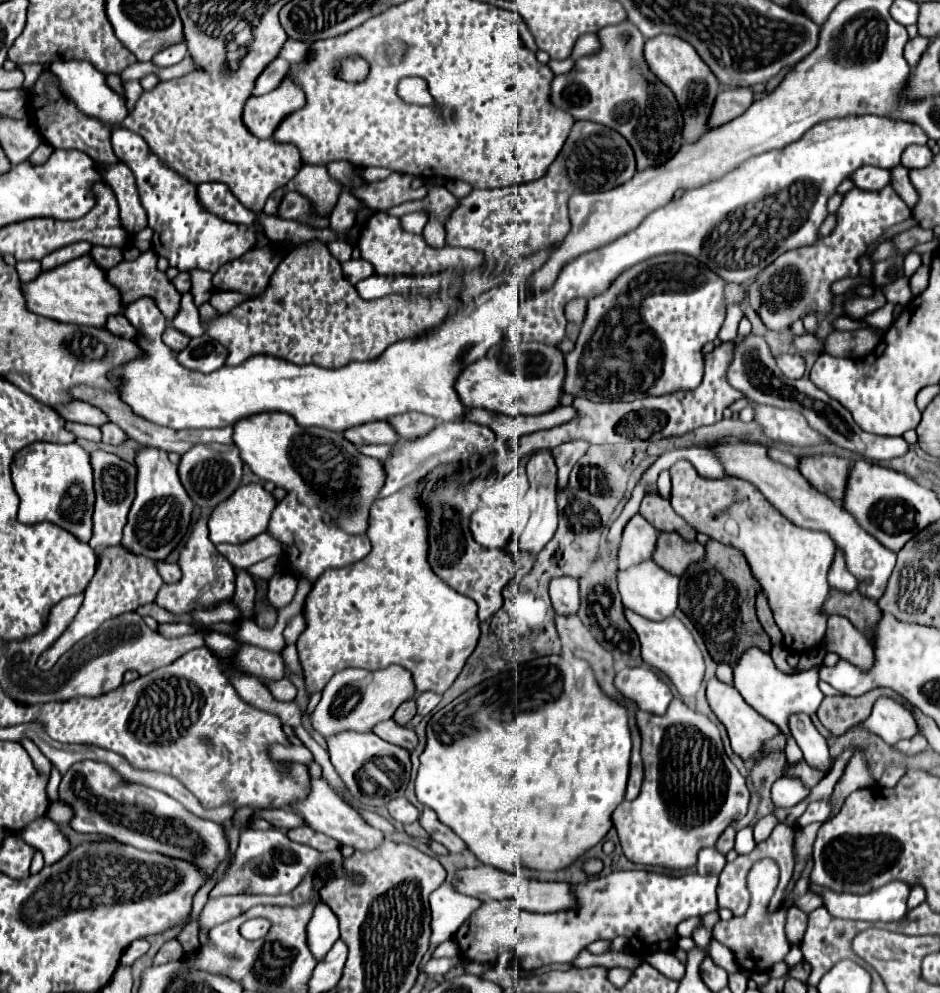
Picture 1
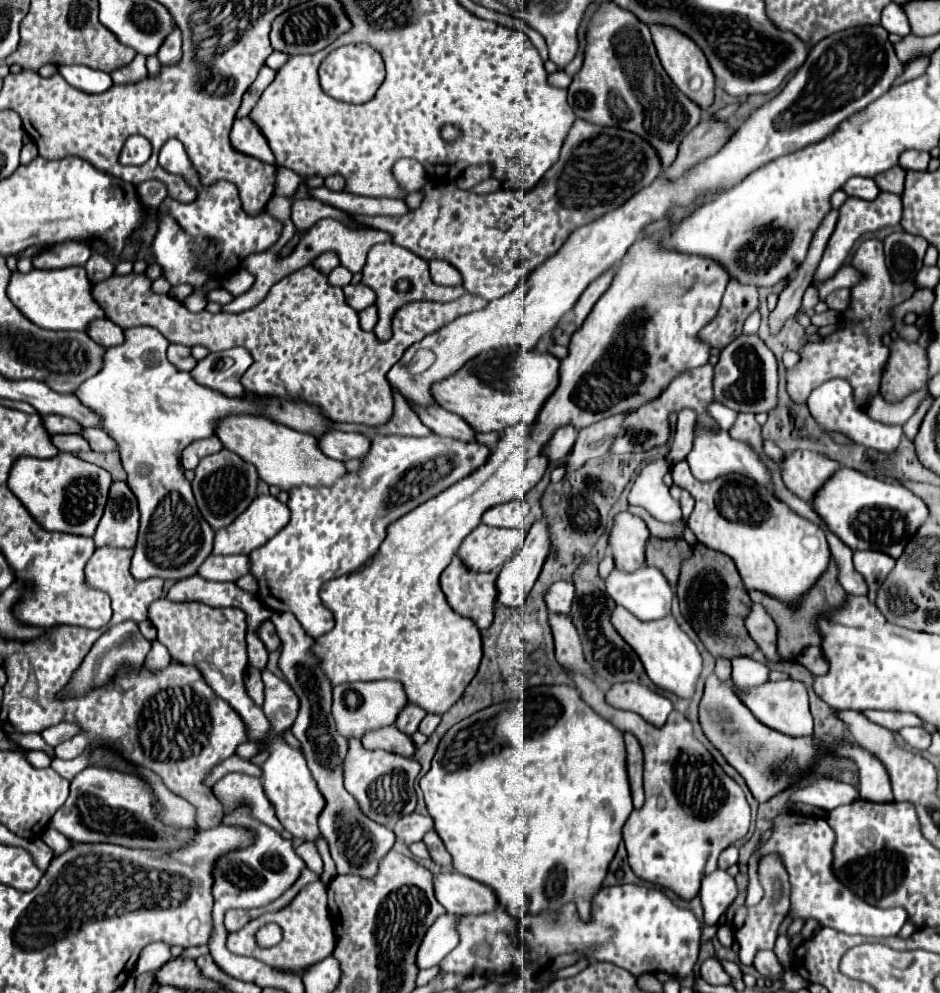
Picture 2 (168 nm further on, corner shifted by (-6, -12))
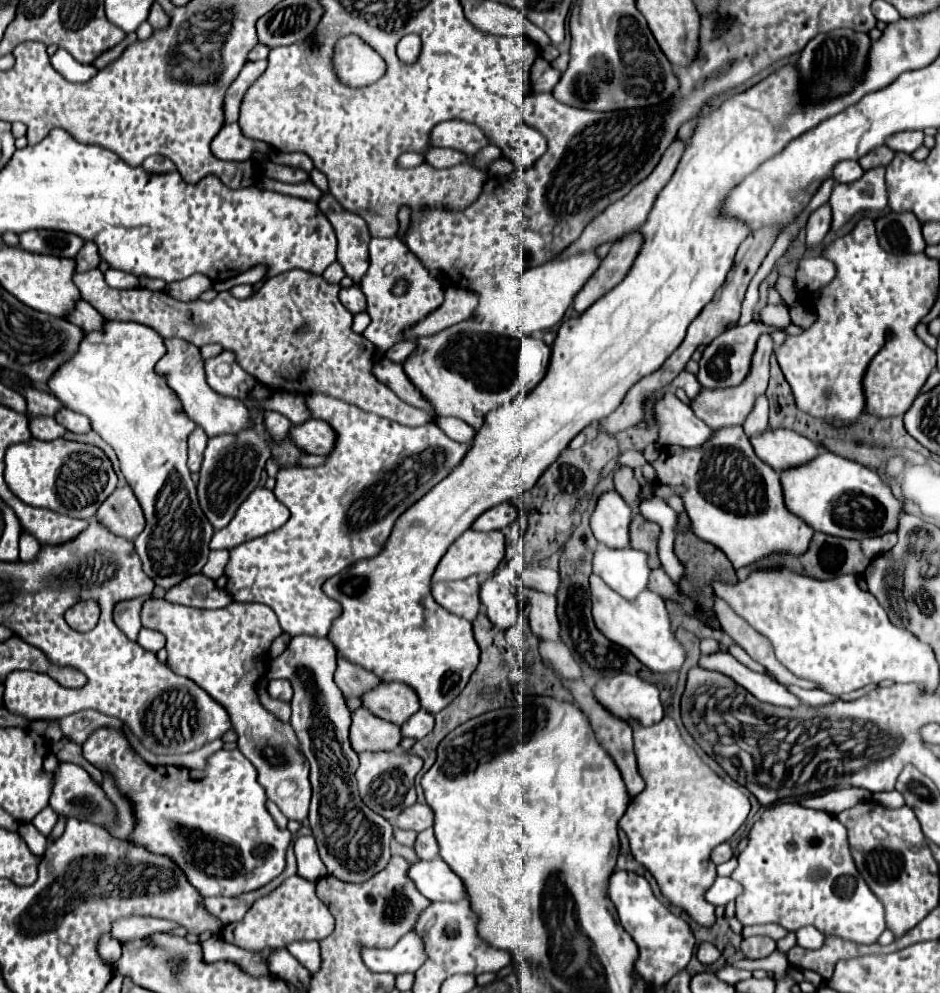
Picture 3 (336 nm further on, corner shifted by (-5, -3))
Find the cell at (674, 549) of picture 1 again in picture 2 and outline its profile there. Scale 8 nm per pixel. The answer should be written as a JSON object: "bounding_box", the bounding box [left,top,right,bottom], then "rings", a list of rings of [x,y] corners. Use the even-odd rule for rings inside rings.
{"bounding_box":[646,538,692,588],"rings":[[[650,538],[646,542],[646,564],[658,568],[664,578],[676,588],[680,564],[684,558],[690,558],[692,548],[684,538]]]}

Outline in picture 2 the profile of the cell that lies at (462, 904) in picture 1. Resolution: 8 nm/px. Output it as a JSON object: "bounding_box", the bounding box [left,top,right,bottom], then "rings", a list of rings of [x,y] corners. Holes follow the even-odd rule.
{"bounding_box":[416,914,458,970],"rings":[[[442,914],[424,934],[418,954],[416,954],[416,962],[418,962],[418,970],[424,968],[432,968],[438,966],[442,962],[442,958],[454,950],[454,946],[458,944],[458,932],[456,932],[456,922],[458,916],[452,914]]]}

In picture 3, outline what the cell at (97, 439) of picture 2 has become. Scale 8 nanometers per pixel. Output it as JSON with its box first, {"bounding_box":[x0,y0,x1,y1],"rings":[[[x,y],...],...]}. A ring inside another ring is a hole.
{"bounding_box":[55,409,91,433],"rings":[[[61,409],[61,413],[57,413],[55,419],[61,421],[61,425],[65,425],[73,433],[89,433],[91,431],[91,421],[71,409]]]}

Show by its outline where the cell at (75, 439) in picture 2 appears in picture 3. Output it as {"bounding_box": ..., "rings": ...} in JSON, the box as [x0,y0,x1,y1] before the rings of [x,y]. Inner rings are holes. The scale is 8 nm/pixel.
{"bounding_box":[29,417,67,441],"rings":[[[37,417],[37,419],[31,419],[29,421],[29,429],[33,433],[35,439],[41,439],[41,441],[53,441],[53,439],[59,439],[67,433],[67,429],[63,425],[59,425],[55,421],[55,417]]]}

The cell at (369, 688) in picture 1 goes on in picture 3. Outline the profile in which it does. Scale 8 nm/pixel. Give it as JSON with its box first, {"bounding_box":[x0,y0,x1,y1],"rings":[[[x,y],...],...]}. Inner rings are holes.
{"bounding_box":[335,657,381,699],"rings":[[[337,657],[337,671],[335,671],[335,683],[341,689],[345,699],[357,697],[361,699],[367,691],[381,685],[381,679],[357,665],[349,665],[349,661]]]}

